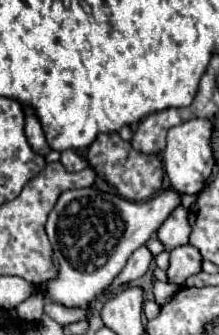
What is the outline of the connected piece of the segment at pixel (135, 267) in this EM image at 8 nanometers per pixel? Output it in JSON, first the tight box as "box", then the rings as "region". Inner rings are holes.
{"box":[104,246,152,294],"region":[[[146,246],[138,248],[138,250],[130,256],[128,264],[124,266],[124,270],[122,270],[122,272],[114,278],[114,282],[104,290],[104,294],[116,292],[120,286],[132,284],[134,280],[138,280],[140,276],[144,276],[146,270],[148,270],[148,266],[150,266],[150,260],[152,260],[152,254],[148,252],[148,248],[146,248]]]}

